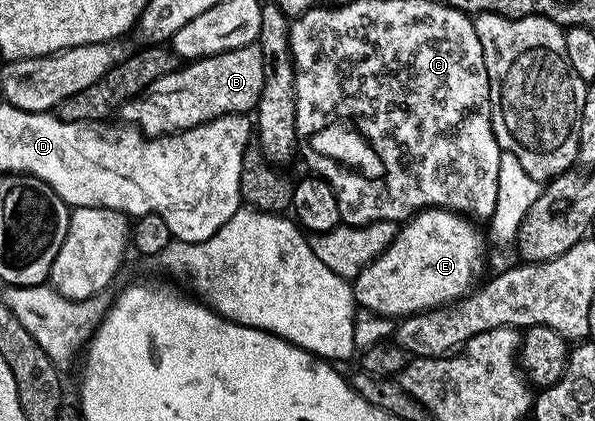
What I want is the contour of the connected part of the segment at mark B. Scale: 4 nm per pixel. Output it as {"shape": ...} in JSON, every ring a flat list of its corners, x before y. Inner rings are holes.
{"shape":[[259,45,243,46,227,50,221,54,212,54,209,58,198,58,181,65,174,72,162,76,162,80,154,80,138,96,123,102,118,114,127,125,136,127,141,134,150,138,160,138,164,134,174,134,177,130,189,130,195,126,206,124,215,118,227,114,247,115,255,111,258,100,262,96,262,52]]}

